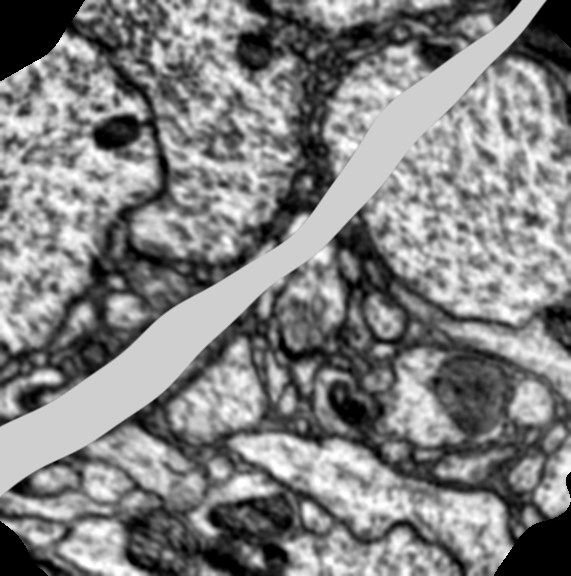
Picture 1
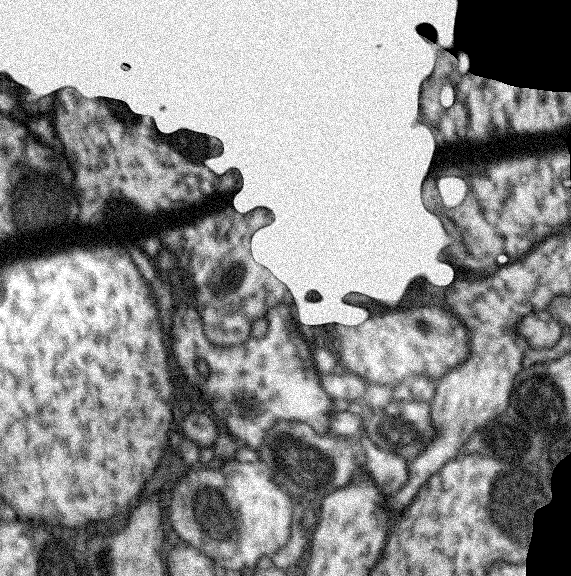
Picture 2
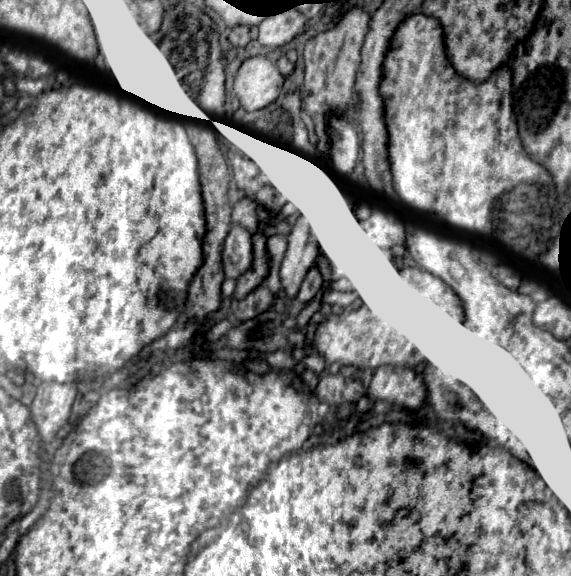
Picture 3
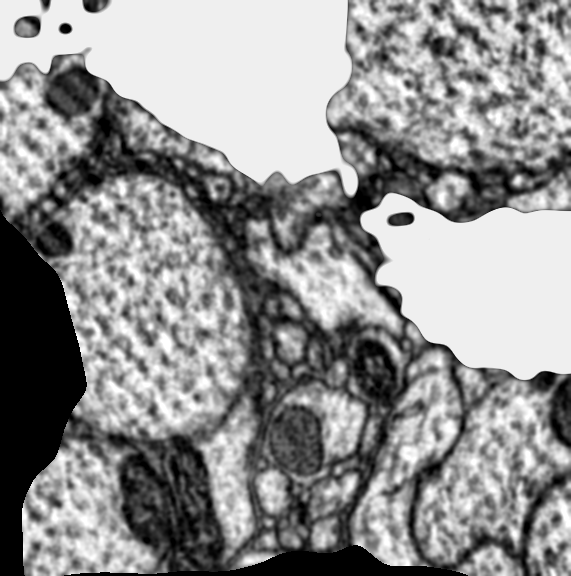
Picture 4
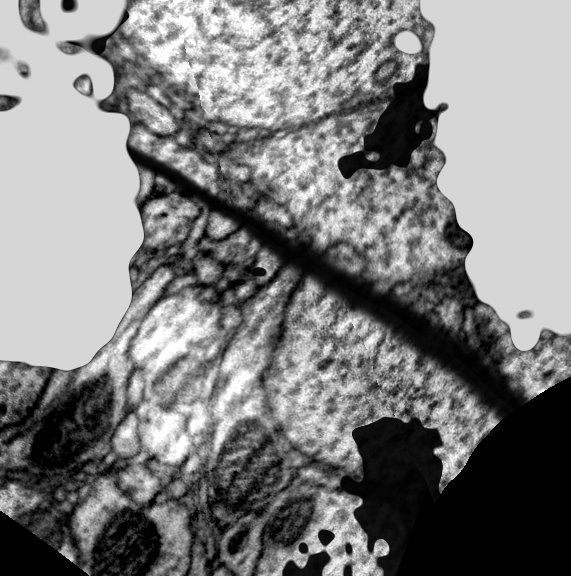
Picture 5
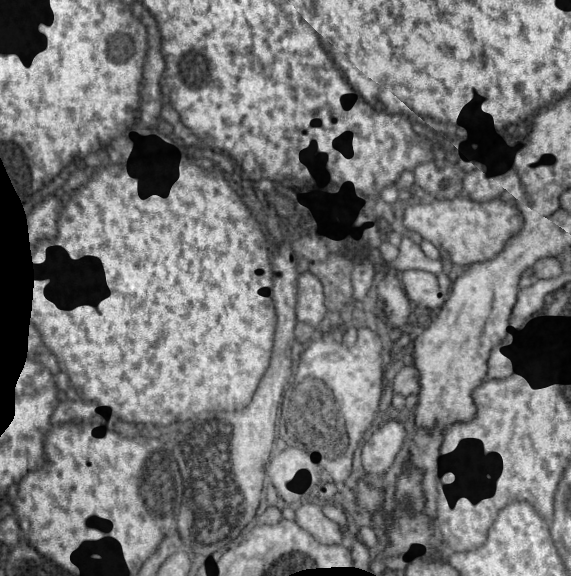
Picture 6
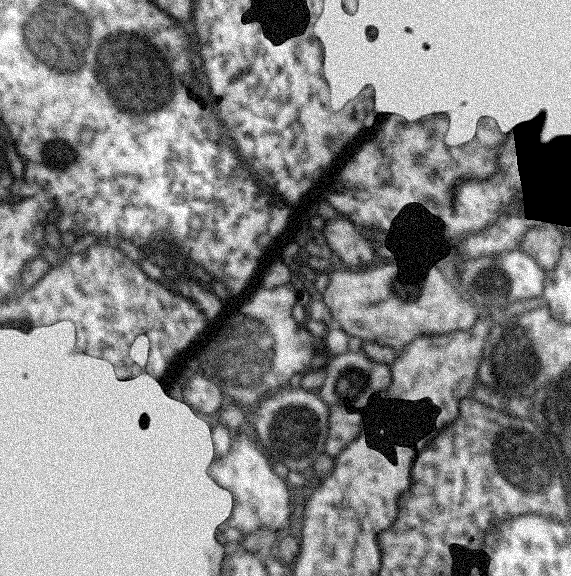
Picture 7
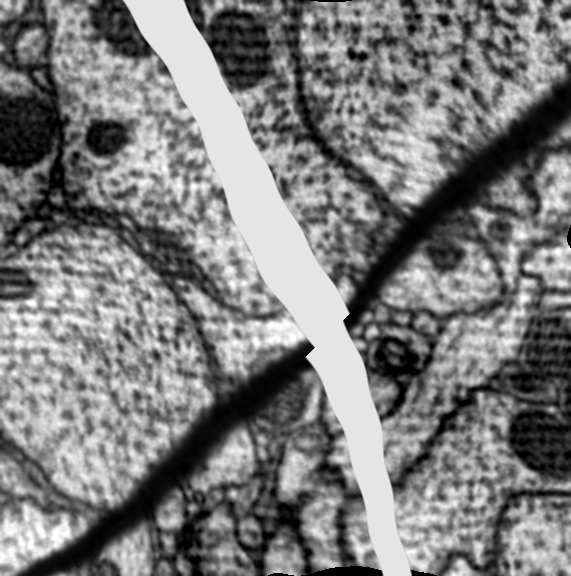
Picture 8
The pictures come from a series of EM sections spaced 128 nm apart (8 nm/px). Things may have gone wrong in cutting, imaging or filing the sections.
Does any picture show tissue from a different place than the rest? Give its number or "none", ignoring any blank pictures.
none

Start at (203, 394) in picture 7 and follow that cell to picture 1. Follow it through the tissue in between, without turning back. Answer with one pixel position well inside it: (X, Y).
(388, 321)

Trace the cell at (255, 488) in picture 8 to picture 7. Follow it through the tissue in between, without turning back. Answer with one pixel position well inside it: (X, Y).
(259, 542)

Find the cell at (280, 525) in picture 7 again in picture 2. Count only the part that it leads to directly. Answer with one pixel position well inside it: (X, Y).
(247, 509)

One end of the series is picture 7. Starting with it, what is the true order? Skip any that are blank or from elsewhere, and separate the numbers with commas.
7, 8, 2, 4, 1, 6, 3, 5

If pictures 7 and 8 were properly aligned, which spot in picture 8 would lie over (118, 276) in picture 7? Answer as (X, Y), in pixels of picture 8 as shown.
(116, 257)

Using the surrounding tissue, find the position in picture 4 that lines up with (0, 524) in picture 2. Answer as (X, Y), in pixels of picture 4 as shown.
(80, 444)

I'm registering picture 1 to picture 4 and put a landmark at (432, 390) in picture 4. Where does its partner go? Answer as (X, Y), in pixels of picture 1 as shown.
(347, 483)

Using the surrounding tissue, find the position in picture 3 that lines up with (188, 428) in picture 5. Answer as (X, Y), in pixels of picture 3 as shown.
(239, 108)

